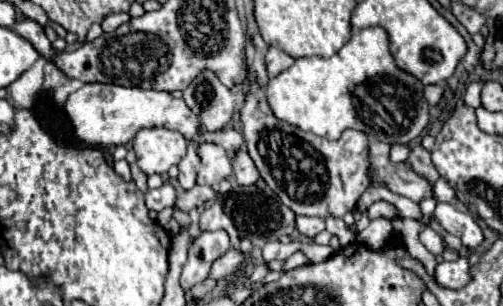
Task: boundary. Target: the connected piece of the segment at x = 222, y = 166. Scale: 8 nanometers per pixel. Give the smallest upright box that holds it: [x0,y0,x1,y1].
[198,144,232,186]

